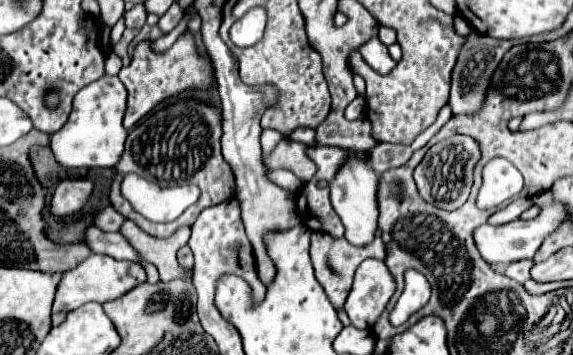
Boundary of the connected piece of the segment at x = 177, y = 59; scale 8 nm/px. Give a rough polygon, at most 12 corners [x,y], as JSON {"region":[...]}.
{"region":[[185,31],[163,53],[137,43],[119,71],[125,129],[189,89],[217,89],[211,57]]}

